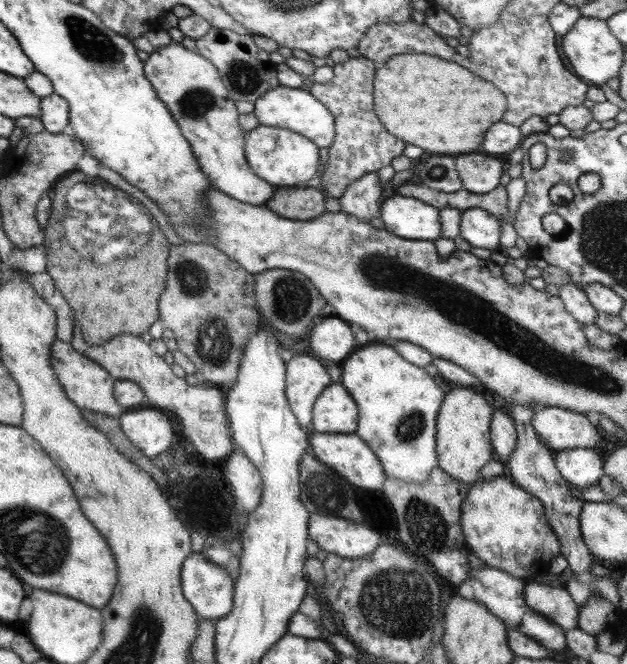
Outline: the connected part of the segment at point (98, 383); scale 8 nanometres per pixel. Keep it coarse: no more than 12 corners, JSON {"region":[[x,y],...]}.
{"region":[[55,339],[50,365],[78,408],[119,416],[116,379]]}

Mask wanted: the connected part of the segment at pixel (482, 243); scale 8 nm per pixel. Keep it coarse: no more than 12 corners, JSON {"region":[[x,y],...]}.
{"region":[[479,207],[460,216],[473,248],[498,248],[501,222]]}

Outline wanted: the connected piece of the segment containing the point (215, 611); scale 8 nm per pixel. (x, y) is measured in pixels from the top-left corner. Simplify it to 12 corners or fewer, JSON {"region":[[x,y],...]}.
{"region":[[200,552],[183,560],[185,600],[214,622],[230,613],[234,580]]}

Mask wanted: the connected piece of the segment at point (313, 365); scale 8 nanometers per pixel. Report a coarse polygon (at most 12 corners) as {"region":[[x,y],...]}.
{"region":[[312,356],[285,367],[285,396],[304,429],[331,380]]}

